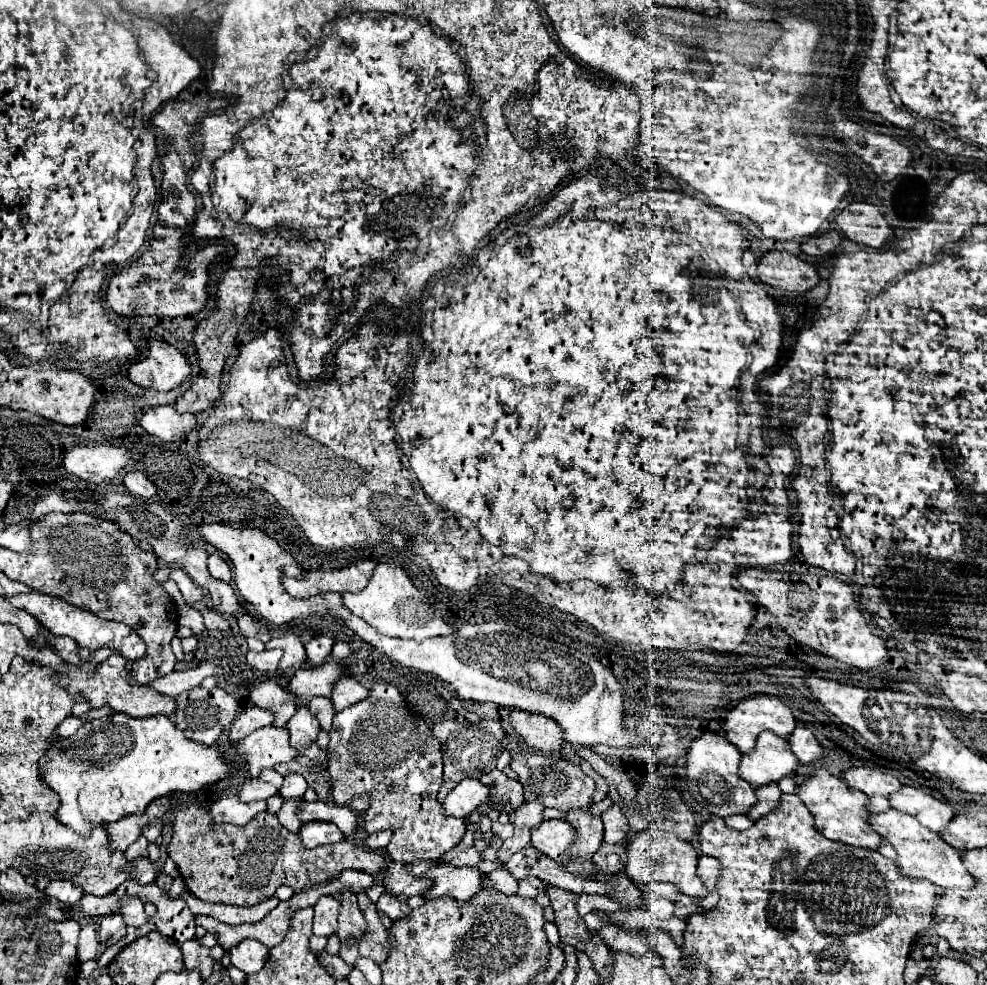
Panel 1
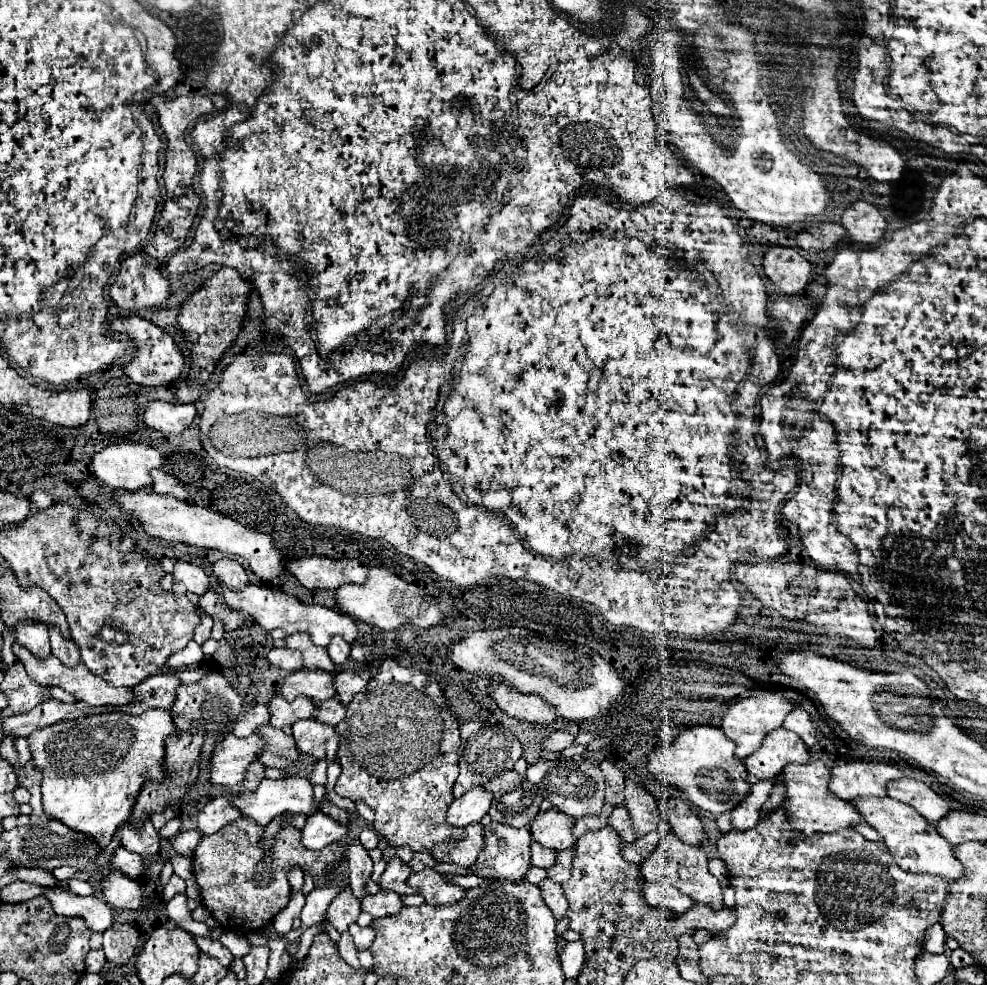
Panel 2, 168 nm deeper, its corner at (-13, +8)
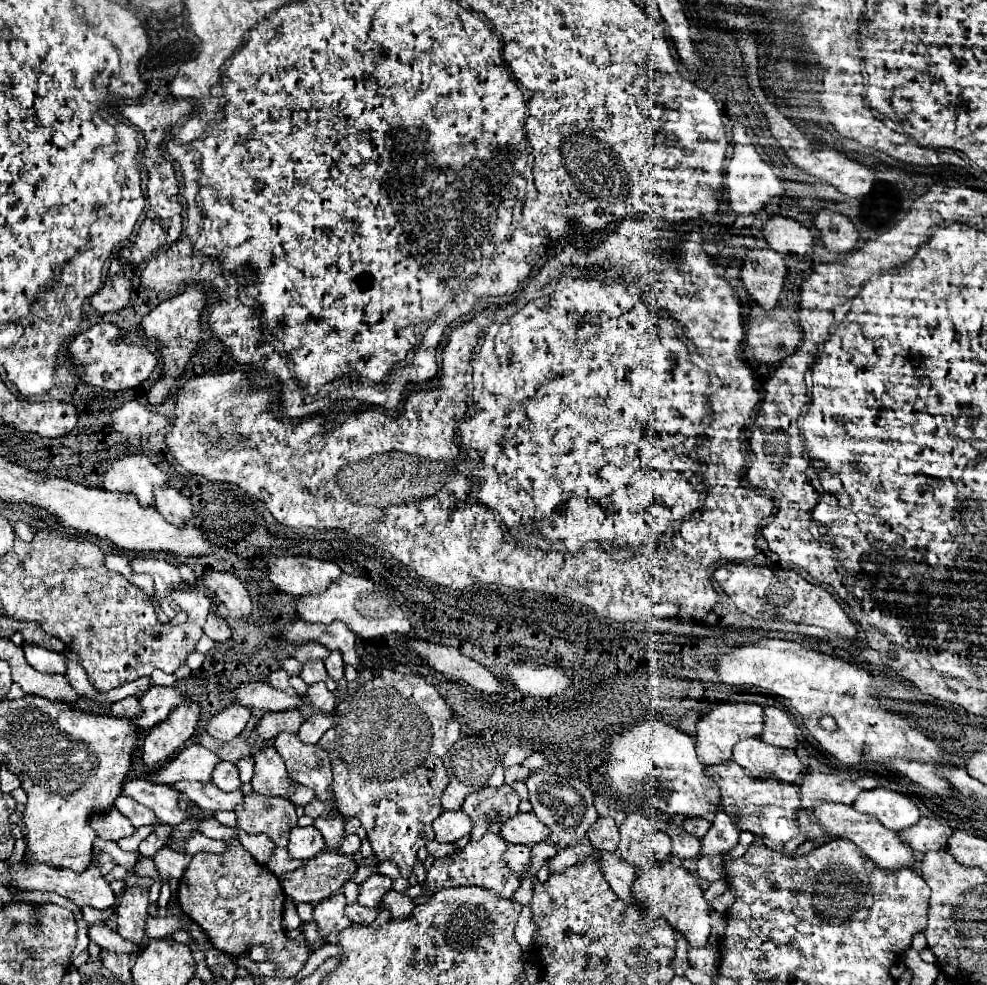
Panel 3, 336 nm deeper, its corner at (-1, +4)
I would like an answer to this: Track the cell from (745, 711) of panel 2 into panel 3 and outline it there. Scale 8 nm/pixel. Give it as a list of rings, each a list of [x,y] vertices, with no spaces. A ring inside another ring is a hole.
[[[723,702],[717,708],[713,708],[709,714],[701,716],[697,724],[697,754],[703,764],[719,764],[727,762],[731,758],[733,746],[749,736],[761,736],[763,730],[763,706],[751,704],[751,702]]]

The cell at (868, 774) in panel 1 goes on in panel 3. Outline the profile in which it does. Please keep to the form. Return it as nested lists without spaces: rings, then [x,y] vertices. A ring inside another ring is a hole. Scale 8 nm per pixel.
[[[809,772],[801,782],[801,806],[817,808],[823,802],[843,802],[853,804],[855,796],[861,790],[869,790],[879,786],[875,776],[861,776],[857,780],[837,778],[833,774]]]

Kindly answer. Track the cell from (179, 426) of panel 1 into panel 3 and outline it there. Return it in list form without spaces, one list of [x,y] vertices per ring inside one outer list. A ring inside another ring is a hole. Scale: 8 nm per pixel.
[[[131,400],[113,412],[111,424],[117,432],[125,436],[141,436],[165,430],[169,426],[169,418],[149,410],[145,404],[137,400]]]

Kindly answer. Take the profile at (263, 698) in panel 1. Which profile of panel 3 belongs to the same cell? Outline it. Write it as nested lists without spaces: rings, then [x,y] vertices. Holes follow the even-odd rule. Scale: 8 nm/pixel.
[[[297,708],[295,710],[283,710],[283,712],[267,712],[267,714],[263,714],[263,718],[257,724],[257,734],[263,740],[271,740],[279,732],[297,734],[301,724],[303,724],[303,716]]]

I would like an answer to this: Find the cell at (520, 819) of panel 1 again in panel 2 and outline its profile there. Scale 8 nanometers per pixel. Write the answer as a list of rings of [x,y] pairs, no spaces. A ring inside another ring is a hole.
[[[491,822],[489,828],[485,826],[483,830],[483,848],[479,852],[477,862],[471,866],[471,874],[491,878],[491,880],[521,880],[525,872],[531,868],[531,832],[527,832],[527,826],[517,828],[517,830],[507,830],[505,824]]]

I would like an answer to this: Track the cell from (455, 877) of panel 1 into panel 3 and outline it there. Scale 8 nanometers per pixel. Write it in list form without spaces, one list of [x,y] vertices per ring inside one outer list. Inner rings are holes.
[[[389,890],[387,896],[383,896],[383,908],[387,908],[391,912],[391,918],[409,918],[413,908],[415,908],[415,900],[409,898],[407,894]]]

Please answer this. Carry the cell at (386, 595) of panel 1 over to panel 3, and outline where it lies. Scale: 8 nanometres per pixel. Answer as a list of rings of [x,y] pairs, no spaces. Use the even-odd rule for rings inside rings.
[[[343,574],[339,582],[333,582],[323,594],[299,598],[297,612],[299,612],[299,618],[307,622],[331,624],[333,620],[341,620],[343,624],[347,624],[351,632],[355,632],[361,638],[377,638],[391,632],[407,634],[411,630],[411,622],[407,614],[401,610],[401,606],[397,606],[395,598],[387,596],[375,582],[367,578],[355,578],[349,574]]]

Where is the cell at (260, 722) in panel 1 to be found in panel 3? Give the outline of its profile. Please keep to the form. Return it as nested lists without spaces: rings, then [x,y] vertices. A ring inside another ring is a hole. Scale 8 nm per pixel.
[[[229,706],[209,722],[207,732],[217,740],[229,742],[243,732],[243,728],[249,722],[249,716],[251,712],[245,706]]]

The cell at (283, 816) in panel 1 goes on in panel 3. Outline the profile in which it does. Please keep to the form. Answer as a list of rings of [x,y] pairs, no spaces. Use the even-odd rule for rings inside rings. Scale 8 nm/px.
[[[252,793],[235,812],[239,828],[248,834],[265,833],[277,846],[287,846],[289,832],[297,826],[295,808],[283,798]]]

